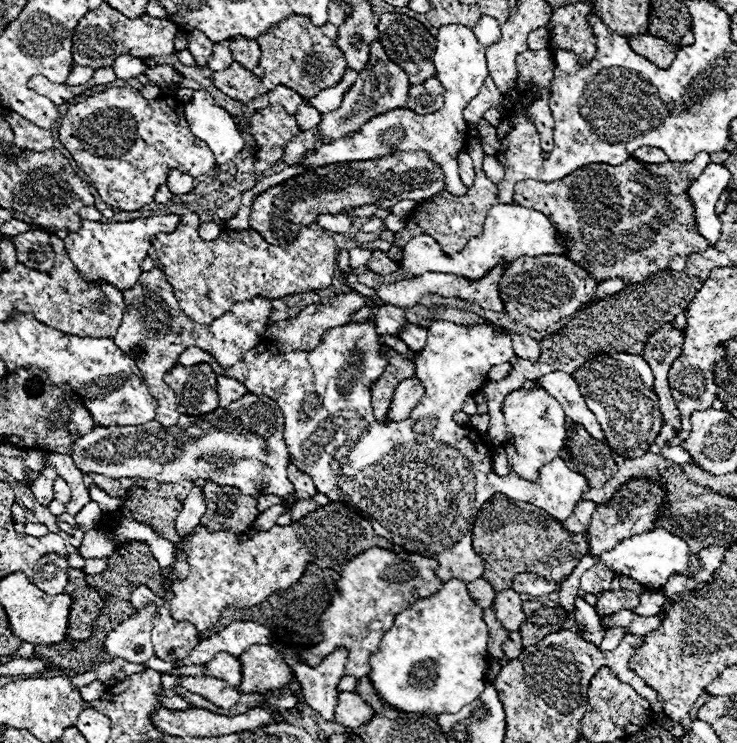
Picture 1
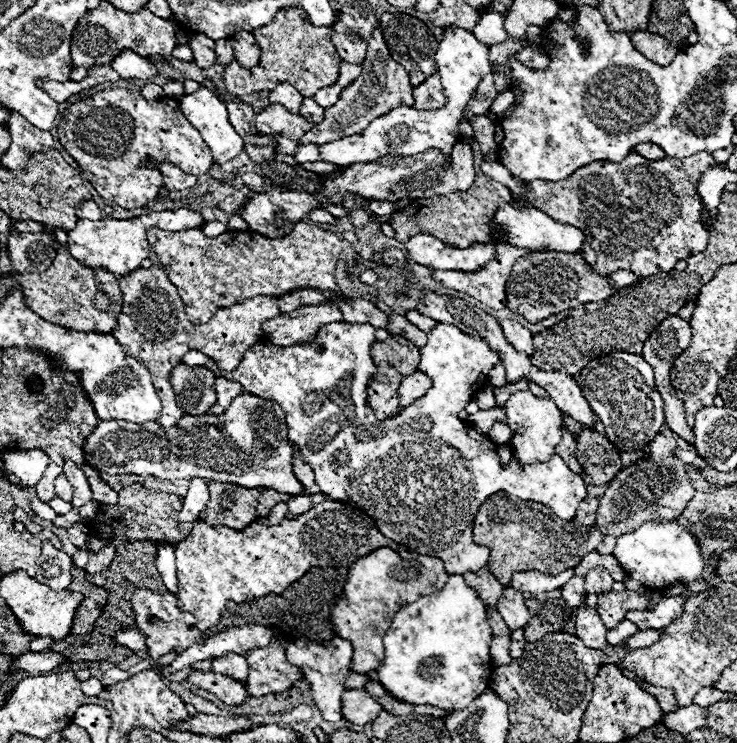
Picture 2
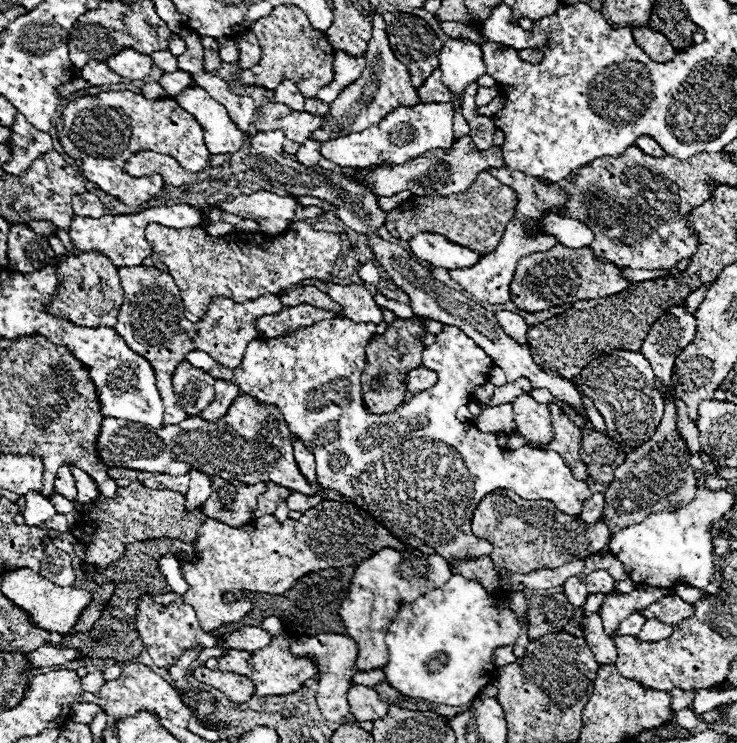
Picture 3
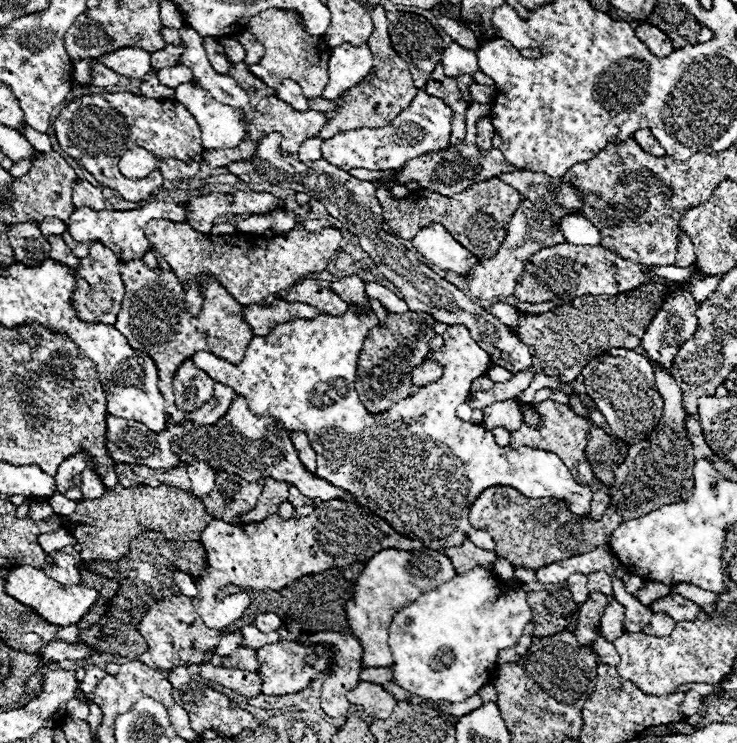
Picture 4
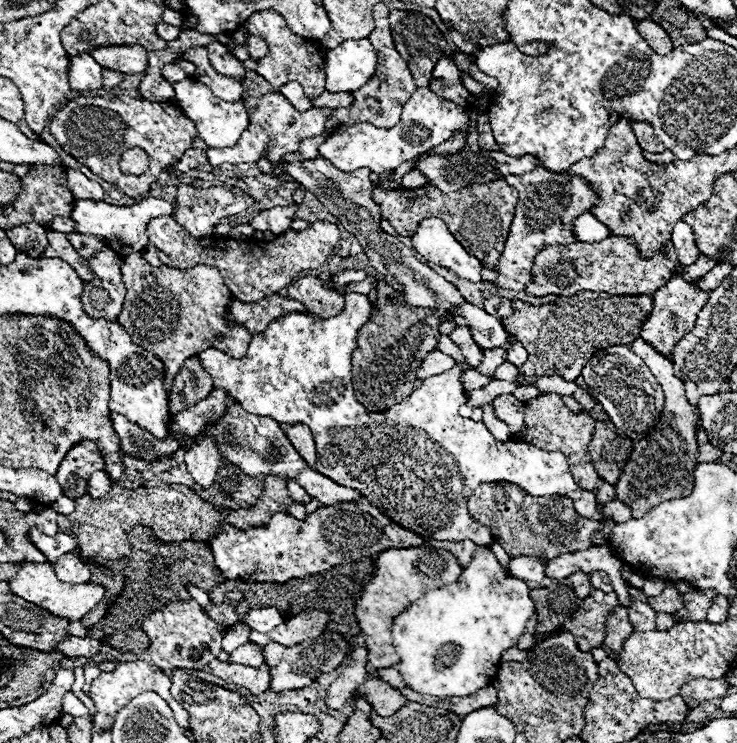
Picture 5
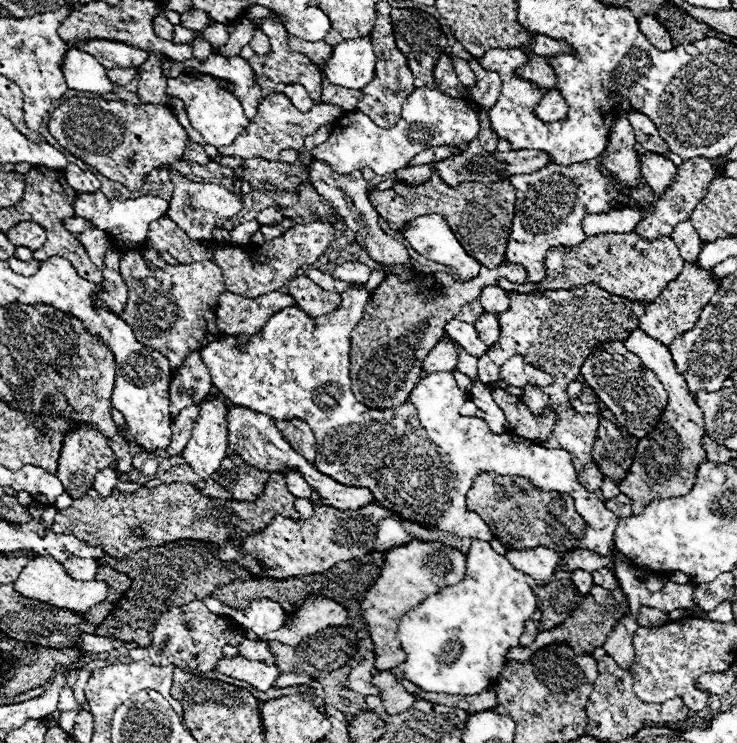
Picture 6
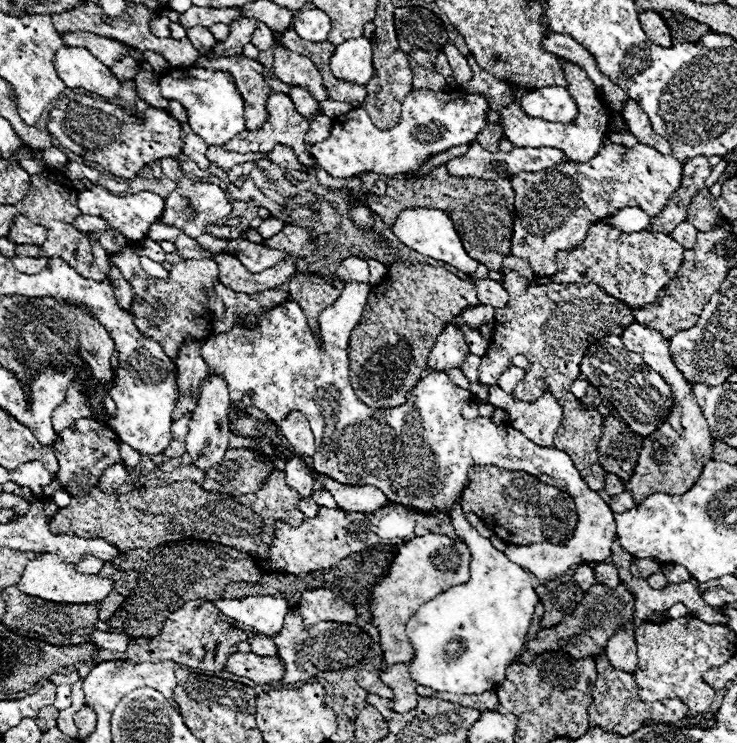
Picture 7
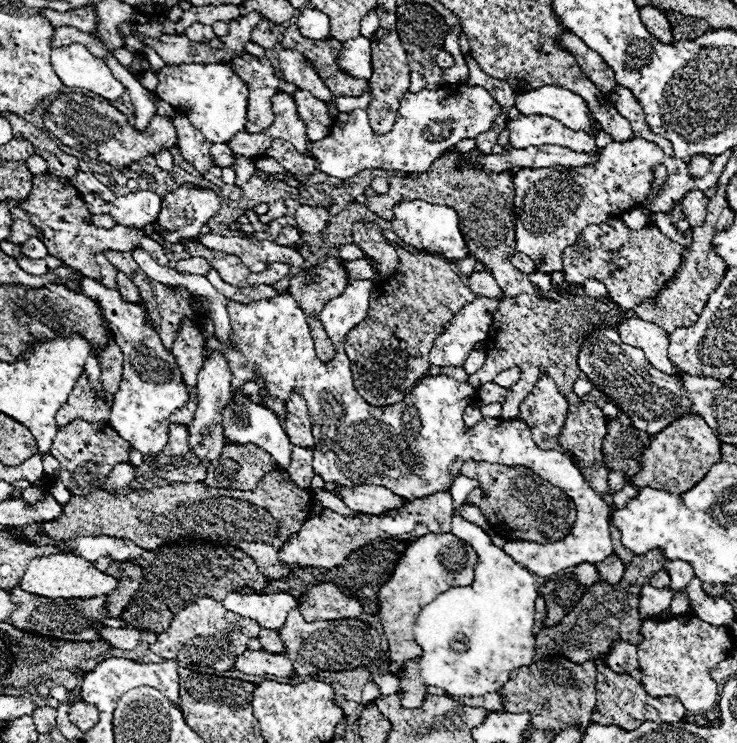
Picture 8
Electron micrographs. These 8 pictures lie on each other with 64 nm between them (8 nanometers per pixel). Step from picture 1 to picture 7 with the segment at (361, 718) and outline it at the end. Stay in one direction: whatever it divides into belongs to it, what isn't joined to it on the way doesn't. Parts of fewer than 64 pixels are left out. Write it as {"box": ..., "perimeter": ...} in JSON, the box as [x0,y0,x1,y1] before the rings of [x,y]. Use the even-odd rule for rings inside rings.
{"box":[380,664,418,712],"perimeter":[[[396,664],[396,666],[380,672],[380,680],[386,686],[390,686],[394,692],[392,704],[390,704],[390,708],[394,712],[406,712],[406,710],[416,708],[416,702],[418,702],[418,694],[414,690],[416,682],[410,680],[406,664]]]}

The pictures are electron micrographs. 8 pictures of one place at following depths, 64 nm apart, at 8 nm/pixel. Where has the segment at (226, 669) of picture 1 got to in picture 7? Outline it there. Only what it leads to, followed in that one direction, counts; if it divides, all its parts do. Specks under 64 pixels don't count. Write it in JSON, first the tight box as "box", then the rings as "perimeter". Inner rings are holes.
{"box":[248,634,278,656],"perimeter":[[[256,634],[248,640],[248,644],[250,644],[250,652],[254,652],[254,654],[260,654],[260,656],[276,656],[278,654],[276,644],[270,636],[258,636]]]}

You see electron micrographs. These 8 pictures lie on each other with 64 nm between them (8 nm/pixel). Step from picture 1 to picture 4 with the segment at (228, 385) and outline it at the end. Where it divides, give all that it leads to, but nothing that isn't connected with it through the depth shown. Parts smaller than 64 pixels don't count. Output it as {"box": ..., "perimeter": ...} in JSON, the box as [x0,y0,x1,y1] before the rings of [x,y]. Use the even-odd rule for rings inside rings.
{"box":[184,382,236,424],"perimeter":[[[216,382],[212,400],[208,400],[208,404],[204,404],[204,408],[198,408],[196,412],[188,412],[184,416],[184,422],[216,424],[216,420],[220,420],[228,412],[234,398],[236,398],[236,392],[230,386],[224,386],[224,384]]]}

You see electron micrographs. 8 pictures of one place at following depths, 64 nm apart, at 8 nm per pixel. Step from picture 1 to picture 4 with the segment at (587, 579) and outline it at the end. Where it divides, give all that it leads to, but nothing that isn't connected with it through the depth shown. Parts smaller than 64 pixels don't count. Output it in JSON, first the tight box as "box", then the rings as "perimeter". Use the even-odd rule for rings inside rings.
{"box":[588,572,612,596],"perimeter":[[[590,572],[588,574],[588,590],[612,596],[612,580],[610,580],[610,576],[606,572]]]}

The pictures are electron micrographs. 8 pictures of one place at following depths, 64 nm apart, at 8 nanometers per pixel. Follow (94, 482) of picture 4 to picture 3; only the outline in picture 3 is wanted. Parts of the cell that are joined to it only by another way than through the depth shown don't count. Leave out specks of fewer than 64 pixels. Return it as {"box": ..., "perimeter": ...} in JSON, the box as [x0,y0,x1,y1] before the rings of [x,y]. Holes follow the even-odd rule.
{"box":[70,466,98,504],"perimeter":[[[72,466],[70,472],[72,472],[74,480],[76,480],[76,490],[78,490],[74,502],[86,504],[86,502],[96,500],[98,496],[96,496],[96,484],[94,484],[94,480],[92,480],[84,470],[80,470],[80,468],[76,468],[76,466]]]}

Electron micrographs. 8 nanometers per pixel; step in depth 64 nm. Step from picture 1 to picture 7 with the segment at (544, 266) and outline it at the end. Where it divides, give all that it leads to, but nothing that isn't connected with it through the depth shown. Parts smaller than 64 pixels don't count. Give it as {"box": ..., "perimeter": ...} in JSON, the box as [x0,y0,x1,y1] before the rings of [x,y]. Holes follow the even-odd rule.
{"box":[550,224,682,308],"perimeter":[[[604,224],[590,226],[588,236],[570,250],[556,252],[556,274],[550,276],[554,284],[598,284],[610,296],[640,308],[652,304],[658,292],[676,278],[682,266],[682,246],[660,232],[616,232]]]}

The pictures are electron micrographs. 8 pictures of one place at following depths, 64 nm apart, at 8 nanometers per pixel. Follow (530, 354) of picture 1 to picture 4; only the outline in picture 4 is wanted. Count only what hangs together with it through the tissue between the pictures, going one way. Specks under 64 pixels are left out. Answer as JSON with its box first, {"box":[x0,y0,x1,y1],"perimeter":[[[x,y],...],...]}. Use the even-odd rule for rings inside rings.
{"box":[490,302,518,334],"perimeter":[[[496,302],[492,308],[490,308],[490,312],[504,324],[504,326],[508,326],[508,330],[510,332],[514,332],[516,334],[516,326],[518,326],[518,310],[516,308],[512,308],[512,306],[508,306],[508,304],[504,304],[504,302]]]}

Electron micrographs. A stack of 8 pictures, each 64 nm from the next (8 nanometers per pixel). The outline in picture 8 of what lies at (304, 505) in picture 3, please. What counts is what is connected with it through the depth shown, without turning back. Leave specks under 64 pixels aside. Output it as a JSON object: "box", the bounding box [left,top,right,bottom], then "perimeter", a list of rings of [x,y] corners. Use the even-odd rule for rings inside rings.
{"box":[286,446,314,490],"perimeter":[[[292,446],[292,462],[286,468],[286,472],[288,472],[290,480],[298,484],[298,488],[310,490],[312,488],[310,482],[312,482],[312,476],[314,476],[312,450],[306,450],[306,448],[300,448],[300,446]]]}

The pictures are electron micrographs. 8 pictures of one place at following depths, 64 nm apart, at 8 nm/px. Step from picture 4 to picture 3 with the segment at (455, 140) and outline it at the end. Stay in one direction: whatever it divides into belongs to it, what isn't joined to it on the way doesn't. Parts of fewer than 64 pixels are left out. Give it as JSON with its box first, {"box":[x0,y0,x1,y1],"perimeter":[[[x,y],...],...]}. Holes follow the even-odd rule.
{"box":[418,70,470,138],"perimeter":[[[440,70],[432,72],[432,76],[428,76],[428,80],[418,88],[418,98],[420,102],[450,102],[452,94],[448,92],[448,88],[444,88],[444,84],[440,82]],[[456,112],[456,116],[454,116],[454,136],[456,138],[464,138],[466,134],[470,134],[470,126],[464,120],[464,116],[460,112]]]}

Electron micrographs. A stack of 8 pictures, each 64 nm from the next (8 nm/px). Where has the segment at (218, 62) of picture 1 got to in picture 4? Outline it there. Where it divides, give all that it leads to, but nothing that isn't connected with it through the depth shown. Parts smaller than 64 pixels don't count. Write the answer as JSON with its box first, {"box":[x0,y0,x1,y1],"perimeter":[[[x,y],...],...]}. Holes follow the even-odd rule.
{"box":[218,38,246,64],"perimeter":[[[220,38],[218,42],[224,46],[224,54],[226,54],[226,58],[228,58],[230,62],[236,64],[236,62],[242,62],[242,60],[244,60],[246,52],[244,52],[244,48],[240,46],[238,40],[234,40],[234,38]]]}

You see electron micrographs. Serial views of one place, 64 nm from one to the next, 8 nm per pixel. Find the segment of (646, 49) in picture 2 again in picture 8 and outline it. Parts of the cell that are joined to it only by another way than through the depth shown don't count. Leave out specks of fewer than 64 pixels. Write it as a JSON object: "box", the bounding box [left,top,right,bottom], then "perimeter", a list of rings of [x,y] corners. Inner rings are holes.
{"box":[640,6,672,44],"perimeter":[[[646,6],[640,10],[640,20],[642,24],[648,28],[648,32],[660,40],[662,44],[670,44],[672,42],[672,30],[670,30],[670,22],[666,20],[664,10]]]}

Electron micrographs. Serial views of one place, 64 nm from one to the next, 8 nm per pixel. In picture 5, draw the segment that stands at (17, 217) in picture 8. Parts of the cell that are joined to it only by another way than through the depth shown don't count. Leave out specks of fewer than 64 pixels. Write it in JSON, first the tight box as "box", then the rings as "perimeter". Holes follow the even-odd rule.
{"box":[6,222,48,258],"perimeter":[[[36,222],[14,226],[6,234],[8,234],[8,240],[14,244],[14,248],[18,252],[26,252],[30,258],[42,258],[44,250],[48,248],[46,228]]]}

